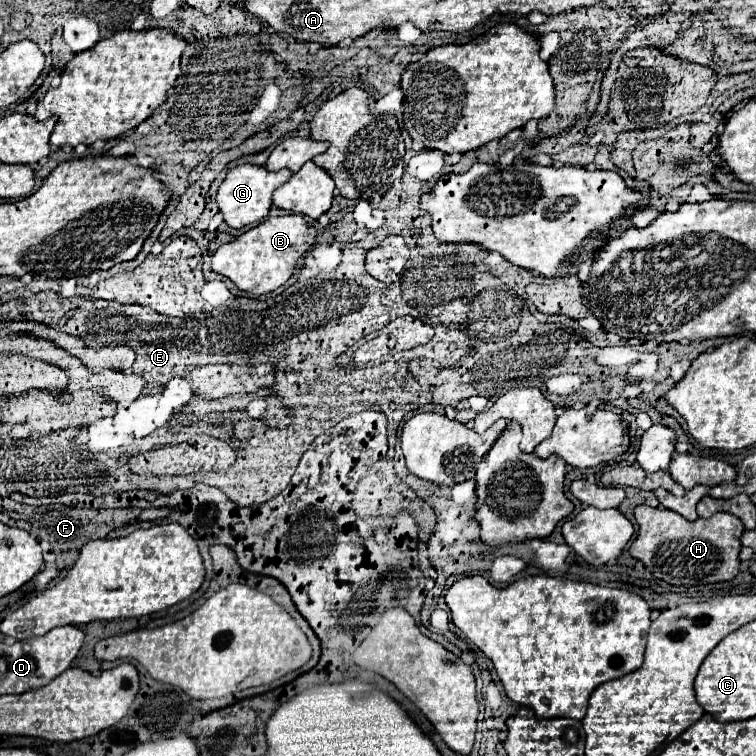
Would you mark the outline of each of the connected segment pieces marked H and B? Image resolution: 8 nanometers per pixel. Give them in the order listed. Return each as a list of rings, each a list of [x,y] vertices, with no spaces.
[[[641,504],[635,508],[635,520],[639,524],[639,532],[629,546],[629,554],[641,560],[655,578],[685,588],[735,578],[739,570],[739,538],[743,534],[743,524],[737,516],[717,512],[707,520],[697,518],[689,522],[673,510]]]
[[[301,214],[271,216],[259,226],[243,232],[239,238],[219,246],[211,256],[211,270],[227,276],[239,290],[247,294],[269,294],[289,280],[299,258],[315,244],[315,238],[317,230]]]

